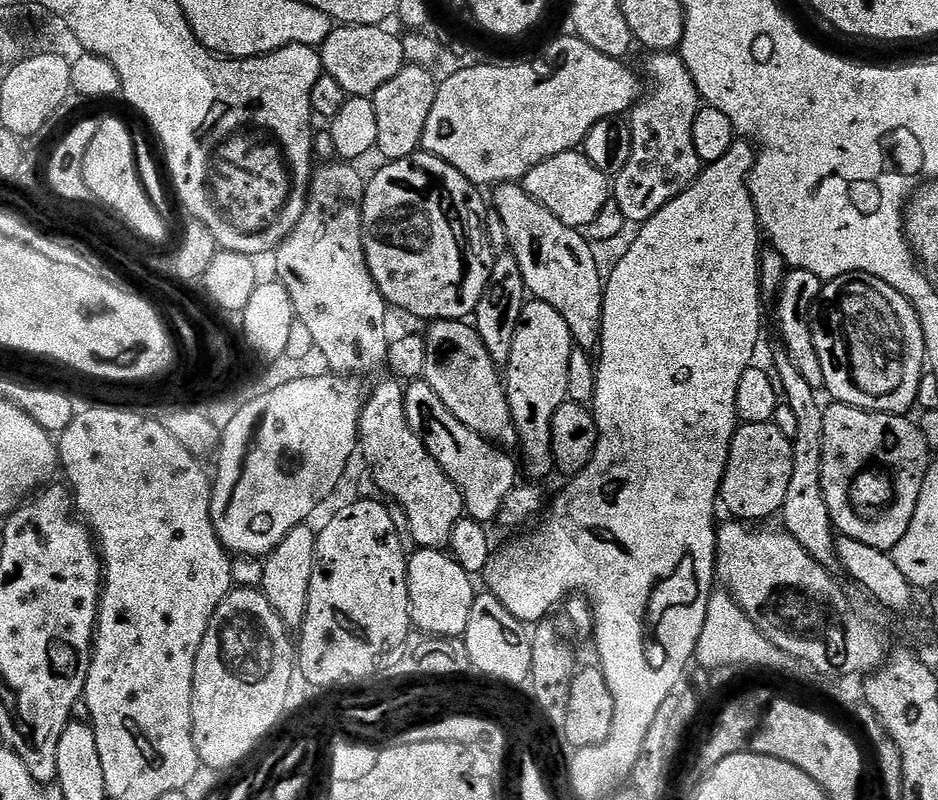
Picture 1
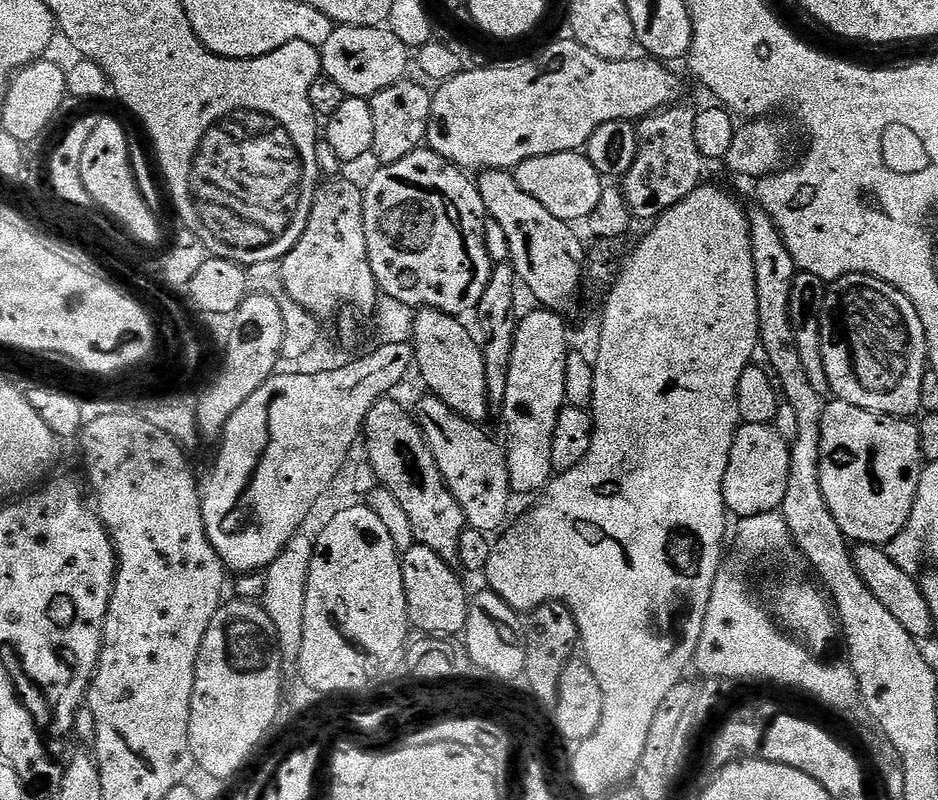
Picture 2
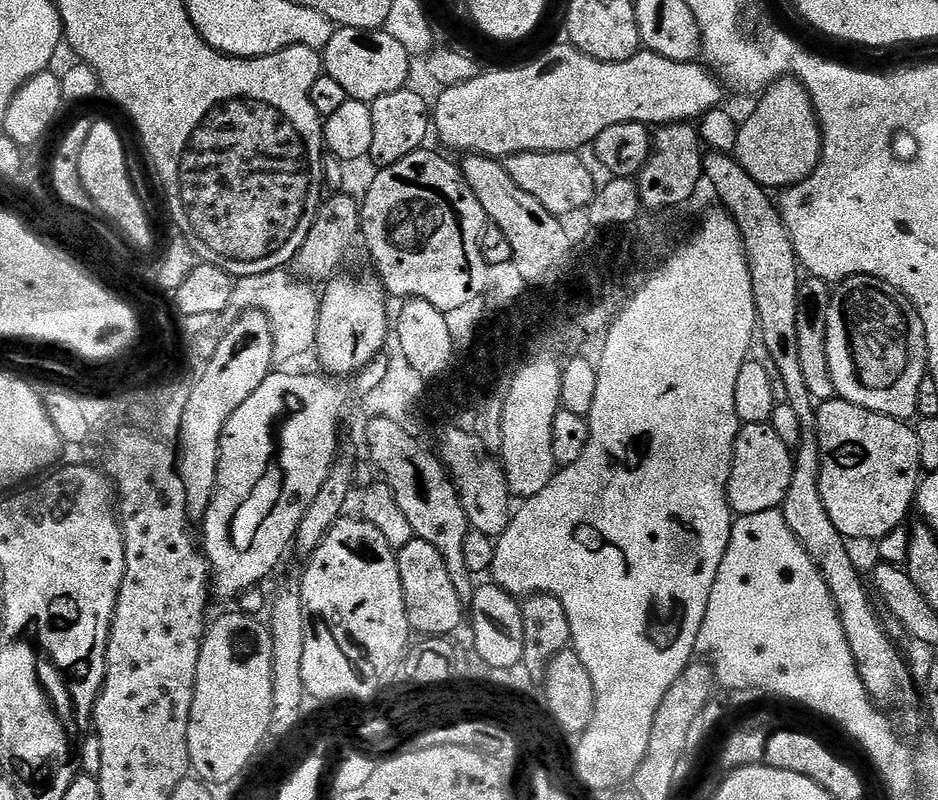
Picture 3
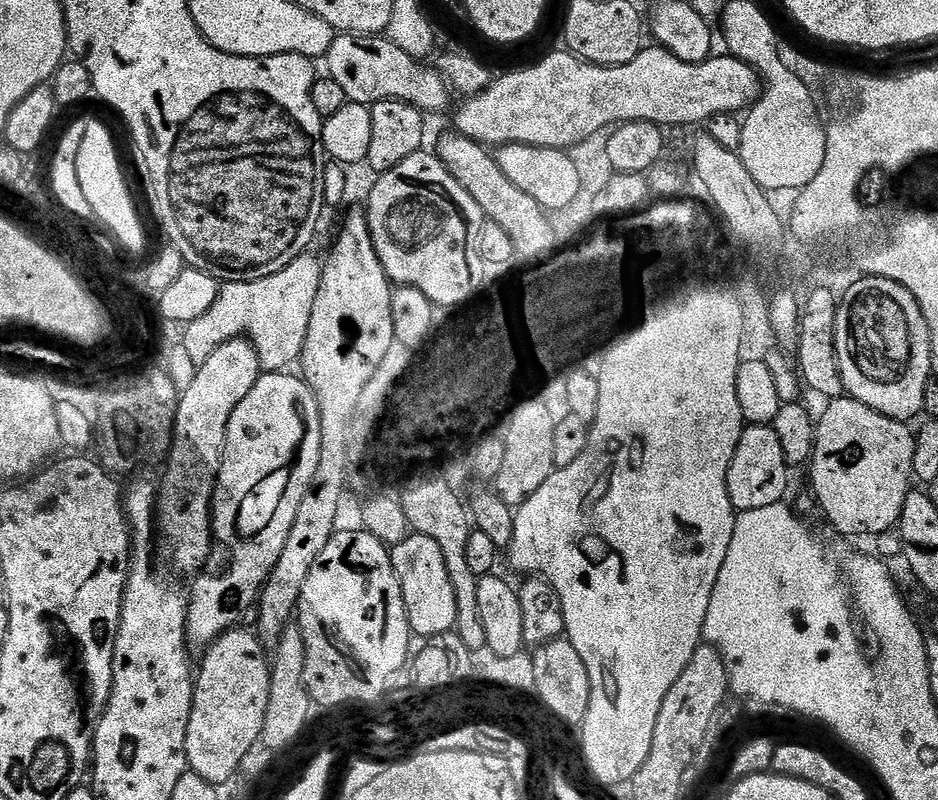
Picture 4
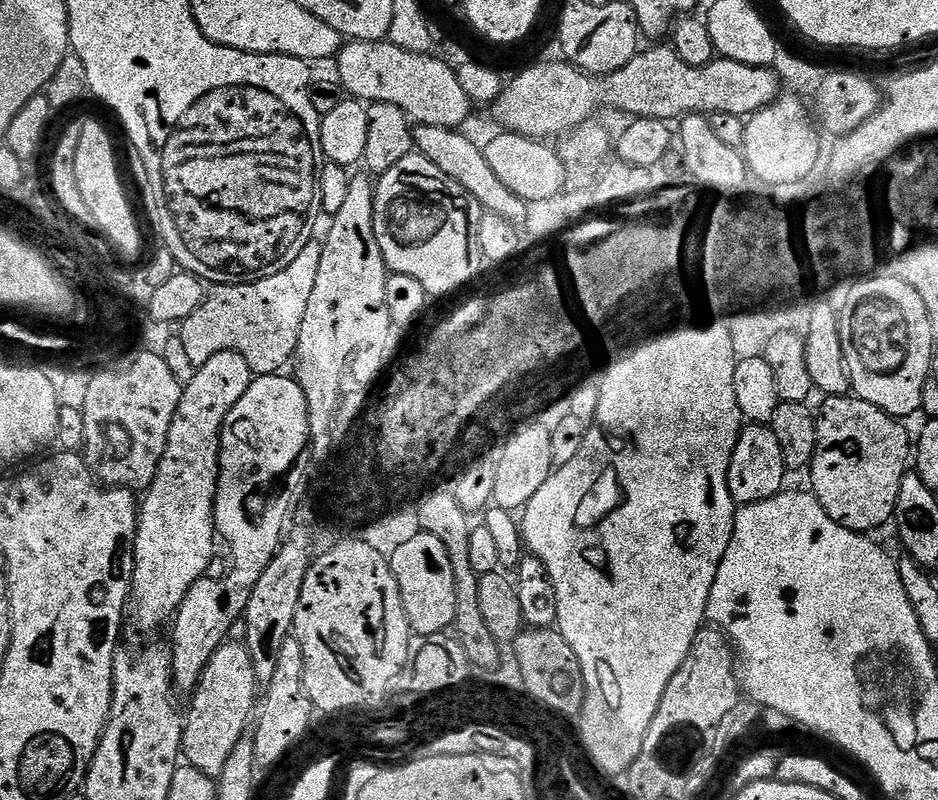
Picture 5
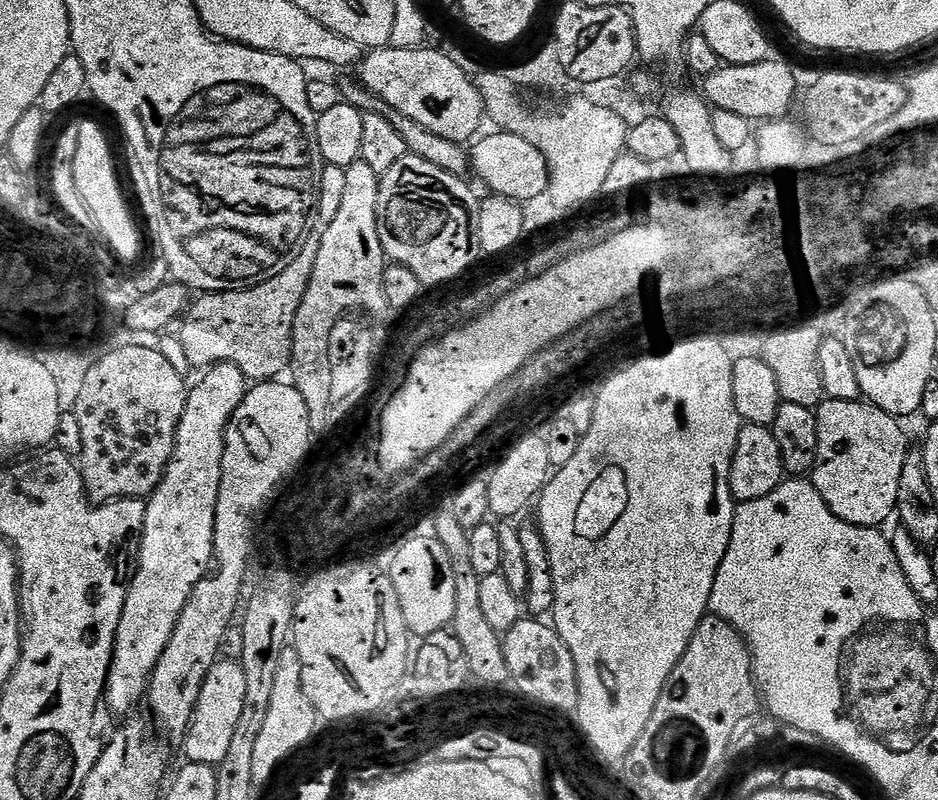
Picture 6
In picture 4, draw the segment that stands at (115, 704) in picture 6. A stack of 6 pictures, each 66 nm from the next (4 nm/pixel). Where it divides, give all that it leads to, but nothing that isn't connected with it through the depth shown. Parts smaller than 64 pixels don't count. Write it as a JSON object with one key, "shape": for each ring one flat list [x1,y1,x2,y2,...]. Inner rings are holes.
{"shape":[[247,338,231,340,218,346,197,367,194,382,180,393,180,401,176,403,172,443,166,453,168,465,164,468,164,481,161,479,158,484,155,519,159,535,161,532,172,547,173,562,184,572,202,567,212,552,210,509,224,457,226,426,230,414,238,410,238,402,254,390,254,382,258,382,260,375,262,369,255,344]]}

